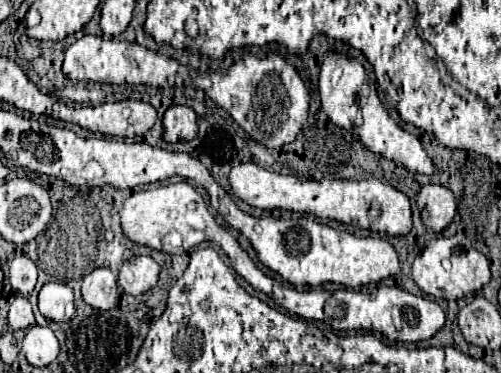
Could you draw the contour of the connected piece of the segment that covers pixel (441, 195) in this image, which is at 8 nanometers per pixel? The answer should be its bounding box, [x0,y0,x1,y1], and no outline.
[417,183,457,233]

